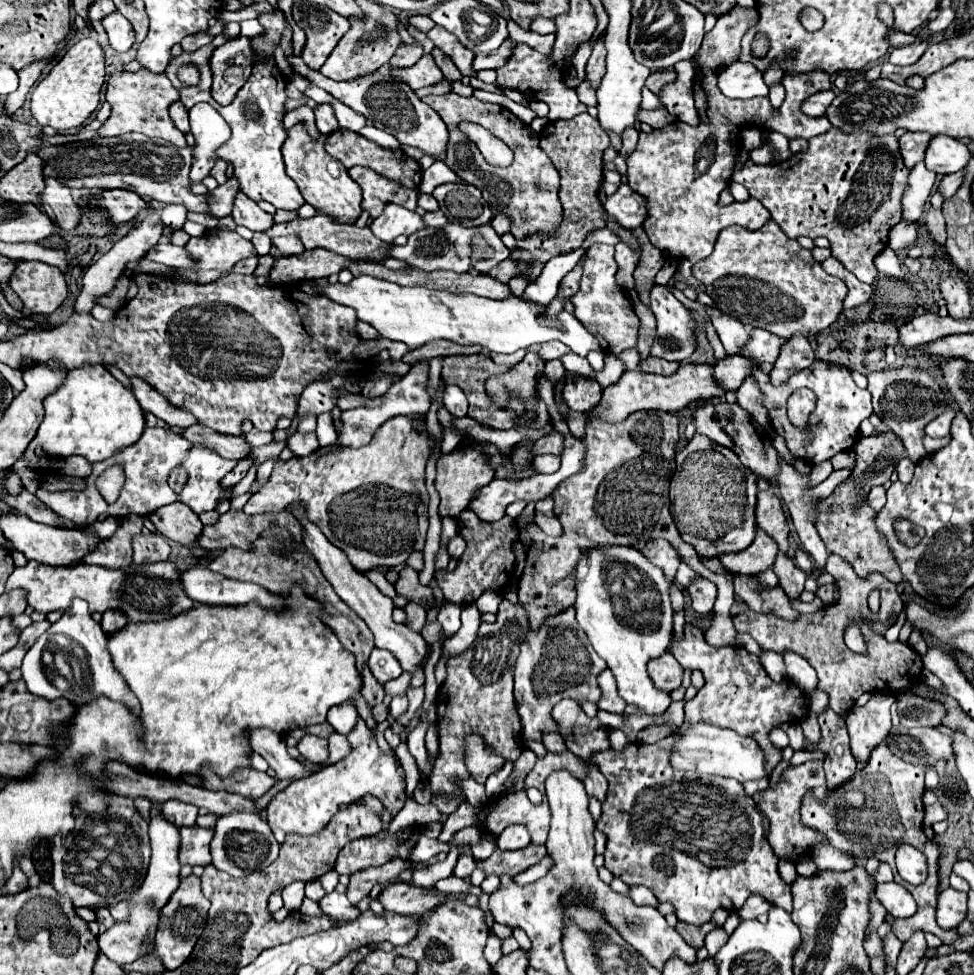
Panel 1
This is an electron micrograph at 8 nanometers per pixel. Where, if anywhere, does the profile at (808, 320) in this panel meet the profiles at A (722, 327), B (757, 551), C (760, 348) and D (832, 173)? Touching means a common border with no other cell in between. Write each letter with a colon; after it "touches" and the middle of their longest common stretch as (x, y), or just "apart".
A: touches (742, 323)
B: apart
C: touches (769, 331)
D: touches (782, 229)

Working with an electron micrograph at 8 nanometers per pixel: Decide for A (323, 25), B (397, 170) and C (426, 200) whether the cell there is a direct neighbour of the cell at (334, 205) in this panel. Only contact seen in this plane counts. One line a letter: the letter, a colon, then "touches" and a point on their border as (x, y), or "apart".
A: apart
B: touches (332, 155)
C: apart

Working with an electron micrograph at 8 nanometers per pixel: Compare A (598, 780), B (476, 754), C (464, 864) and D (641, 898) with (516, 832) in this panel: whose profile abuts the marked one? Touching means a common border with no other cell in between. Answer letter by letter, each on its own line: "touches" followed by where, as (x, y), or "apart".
A: apart
B: apart
C: apart
D: apart

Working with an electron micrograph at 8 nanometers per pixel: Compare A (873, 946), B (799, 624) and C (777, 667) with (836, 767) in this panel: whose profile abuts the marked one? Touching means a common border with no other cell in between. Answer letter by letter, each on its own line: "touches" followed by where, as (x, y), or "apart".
A: apart
B: touches (836, 712)
C: apart

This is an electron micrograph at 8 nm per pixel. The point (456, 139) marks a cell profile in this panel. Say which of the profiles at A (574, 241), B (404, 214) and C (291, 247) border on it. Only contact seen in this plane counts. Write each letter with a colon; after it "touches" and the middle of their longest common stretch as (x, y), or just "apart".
A: touches (557, 193)
B: apart
C: apart

